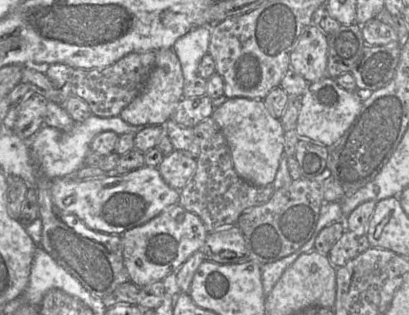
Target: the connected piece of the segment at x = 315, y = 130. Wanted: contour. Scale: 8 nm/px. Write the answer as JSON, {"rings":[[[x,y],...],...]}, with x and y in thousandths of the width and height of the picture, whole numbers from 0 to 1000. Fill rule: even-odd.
{"rings":[[[804,241],[756,263],[736,305],[736,346],[724,390],[729,441],[758,444],[809,470],[861,397],[880,352],[883,330],[885,314],[875,289],[844,286]]]}

